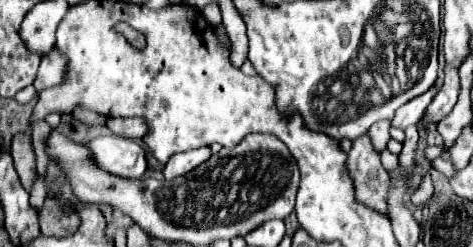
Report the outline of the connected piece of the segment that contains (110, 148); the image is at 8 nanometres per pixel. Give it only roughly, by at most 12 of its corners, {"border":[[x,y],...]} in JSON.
{"border":[[131,138],[89,142],[95,162],[115,176],[141,178],[145,150]]}

